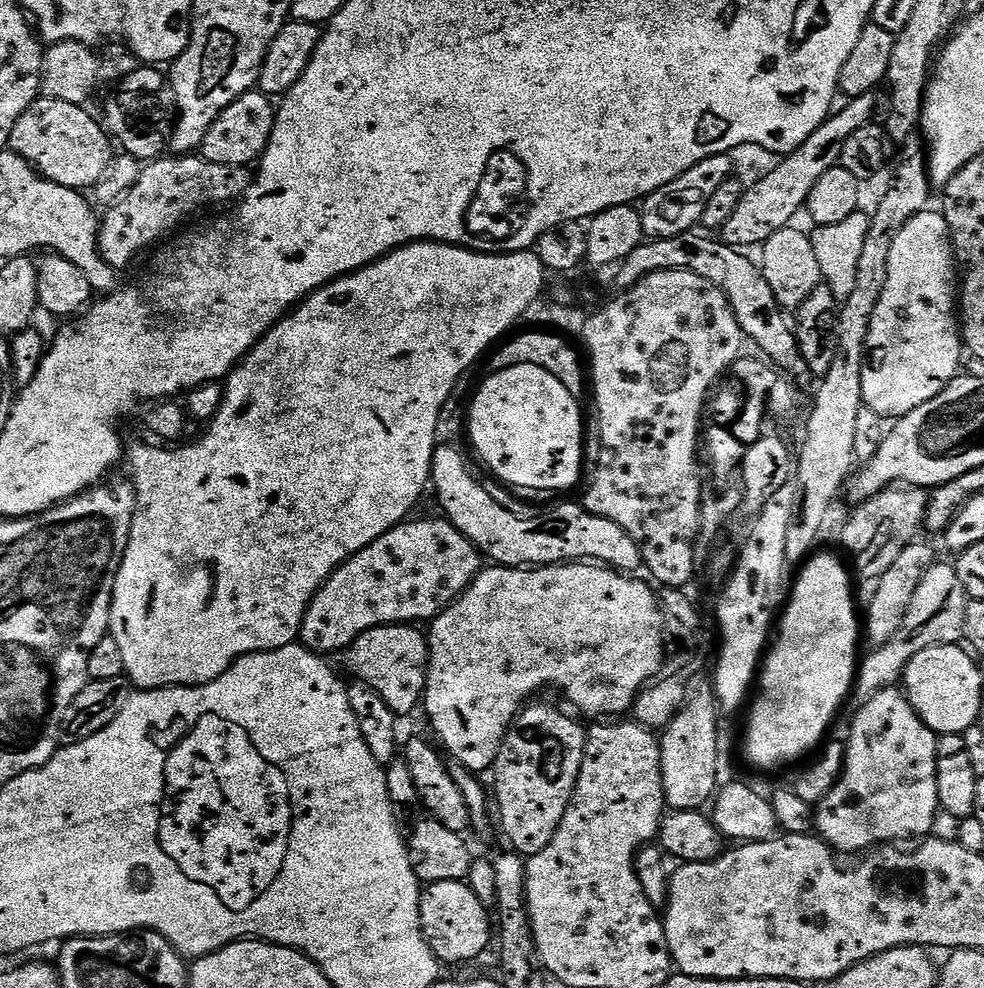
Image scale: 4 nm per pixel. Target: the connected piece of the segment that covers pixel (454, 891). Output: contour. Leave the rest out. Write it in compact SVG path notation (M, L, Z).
M459 880L429 884L421 891L420 921L430 950L445 965L478 959L487 950L488 943L494 940L494 924L489 909L474 898L474 890L470 890L467 883Z

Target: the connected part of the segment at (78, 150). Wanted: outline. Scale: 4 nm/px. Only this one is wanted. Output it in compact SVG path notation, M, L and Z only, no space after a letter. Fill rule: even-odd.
M37 98L14 126L11 151L35 166L47 180L66 185L73 183L72 176L76 176L77 185L99 181L113 166L114 144L105 125L88 111L73 103Z

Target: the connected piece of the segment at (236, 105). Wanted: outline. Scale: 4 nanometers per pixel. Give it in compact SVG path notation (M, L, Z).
M253 90L242 94L233 104L226 106L214 126L210 126L210 134L206 134L198 149L199 155L206 162L218 163L221 166L255 165L268 149L276 121L276 109L277 105L265 92Z

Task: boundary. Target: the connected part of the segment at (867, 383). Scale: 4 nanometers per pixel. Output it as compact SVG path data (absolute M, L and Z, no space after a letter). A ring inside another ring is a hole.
M925 210L919 212L892 240L890 246L890 262L886 274L886 286L882 290L882 298L878 298L878 306L874 310L874 318L870 318L870 330L866 338L864 365L862 366L862 404L876 416L892 416L899 418L910 414L910 410L918 410L922 402L930 402L961 371L960 352L962 353L962 329L958 323L958 265L952 251L952 237L948 234L948 224L939 211Z

